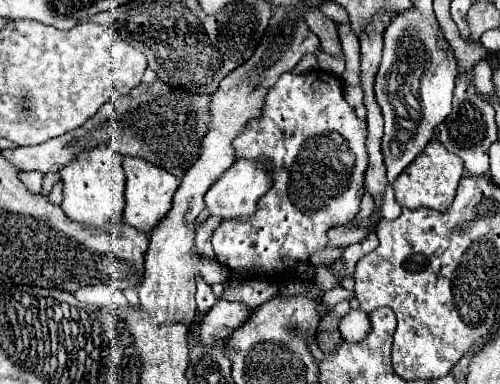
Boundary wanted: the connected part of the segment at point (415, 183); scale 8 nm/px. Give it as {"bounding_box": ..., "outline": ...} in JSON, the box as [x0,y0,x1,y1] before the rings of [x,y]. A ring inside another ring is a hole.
{"bounding_box":[394,139,464,211],"outline":[[[432,139],[424,147],[422,155],[418,155],[418,159],[414,159],[414,163],[410,163],[410,167],[406,167],[406,171],[402,171],[402,175],[398,175],[398,179],[394,181],[396,201],[400,203],[400,207],[406,207],[406,209],[430,207],[430,209],[444,211],[454,201],[456,187],[462,173],[464,173],[462,159],[450,153],[446,147],[442,147],[442,143]]]}

